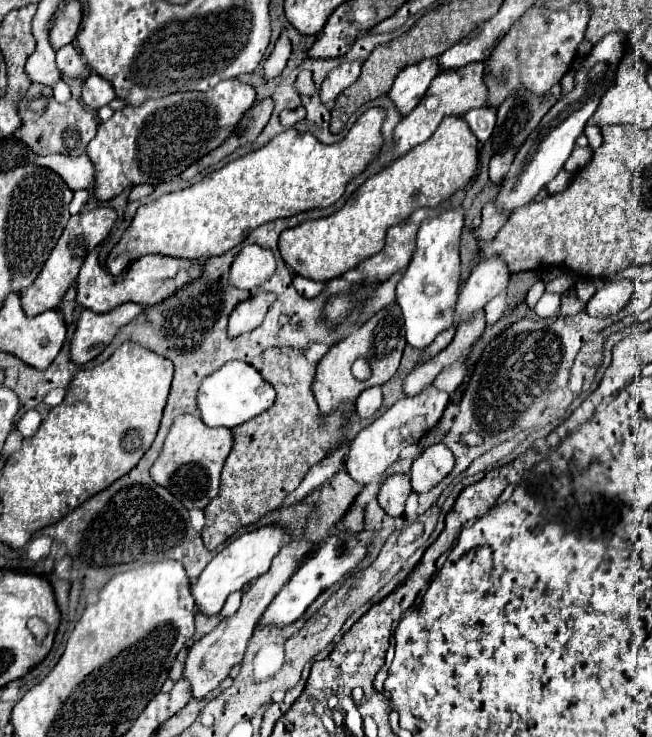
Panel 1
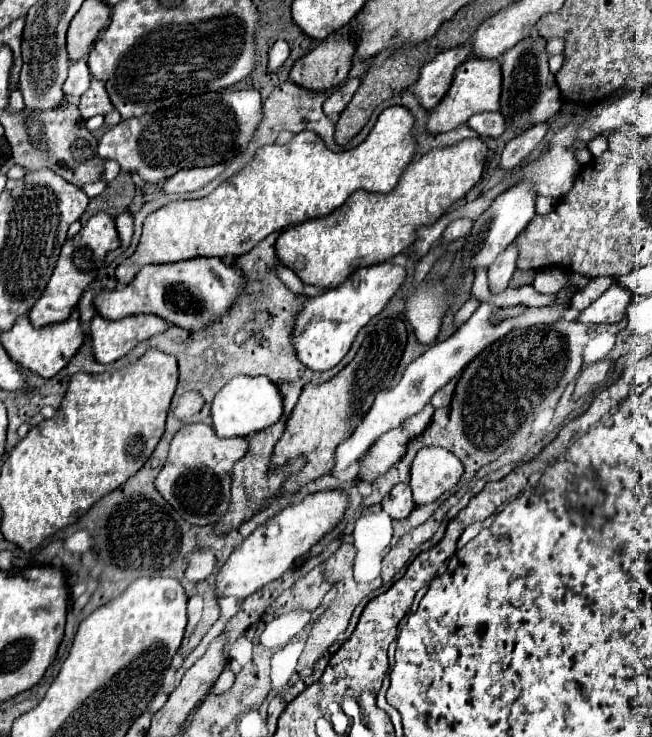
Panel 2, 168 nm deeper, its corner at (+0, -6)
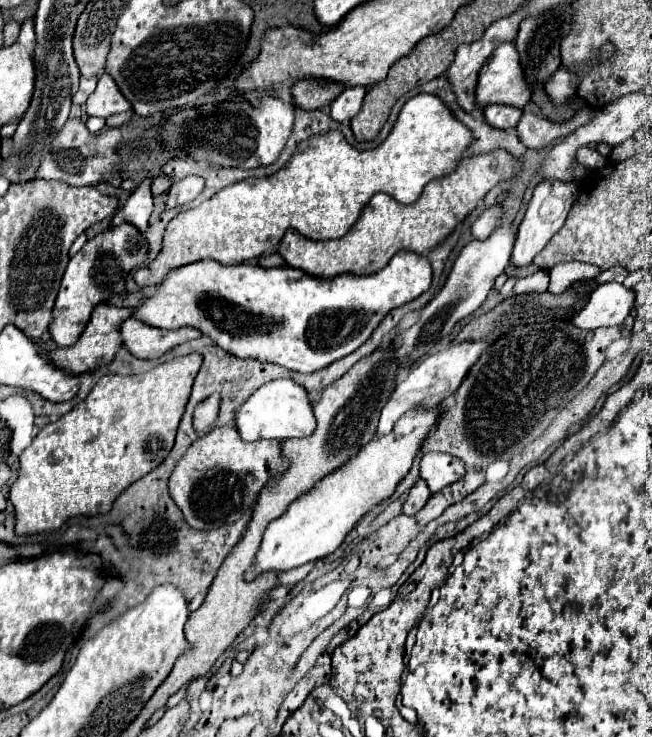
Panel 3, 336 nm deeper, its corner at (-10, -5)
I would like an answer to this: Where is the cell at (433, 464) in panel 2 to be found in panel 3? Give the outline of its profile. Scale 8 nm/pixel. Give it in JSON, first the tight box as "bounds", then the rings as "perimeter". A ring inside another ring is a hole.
{"bounds":[421,453,465,493],"perimeter":[[[425,453],[421,457],[421,479],[429,485],[431,493],[455,483],[465,475],[461,459],[447,453]]]}

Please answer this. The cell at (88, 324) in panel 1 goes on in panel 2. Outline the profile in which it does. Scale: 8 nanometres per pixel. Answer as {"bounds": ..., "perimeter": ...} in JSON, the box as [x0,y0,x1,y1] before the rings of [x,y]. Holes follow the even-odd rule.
{"bounds":[89,316,169,364],"perimeter":[[[95,316],[89,328],[93,358],[99,364],[115,362],[139,342],[161,334],[169,324],[157,316],[125,316],[121,320],[103,320]]]}

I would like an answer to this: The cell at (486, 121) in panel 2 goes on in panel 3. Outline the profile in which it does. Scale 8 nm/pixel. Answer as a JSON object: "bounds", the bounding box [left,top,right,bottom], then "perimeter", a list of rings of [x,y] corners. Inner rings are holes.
{"bounds":[485,105,521,129],"perimeter":[[[507,105],[485,107],[485,121],[497,129],[515,127],[519,117],[521,117],[521,109],[517,109],[517,107],[507,107]]]}

